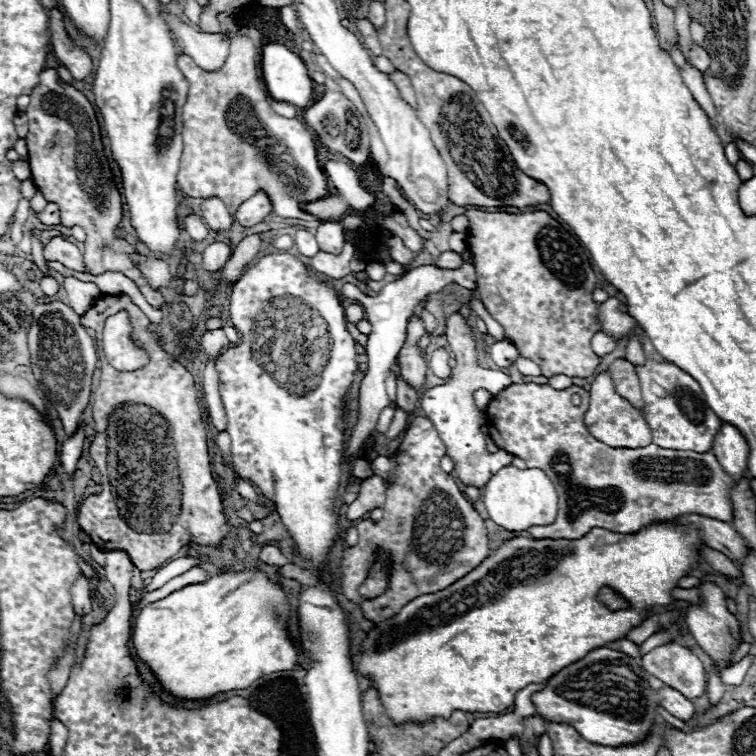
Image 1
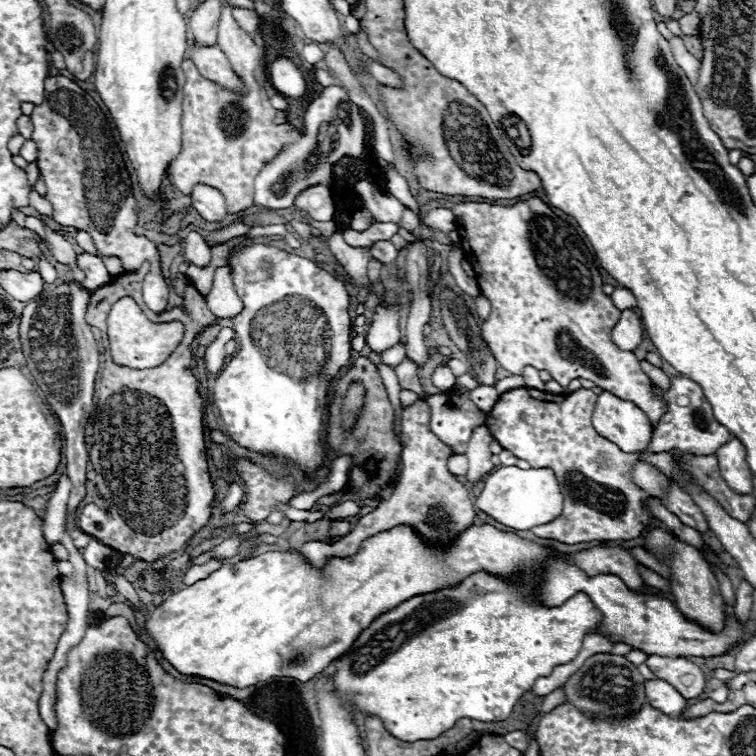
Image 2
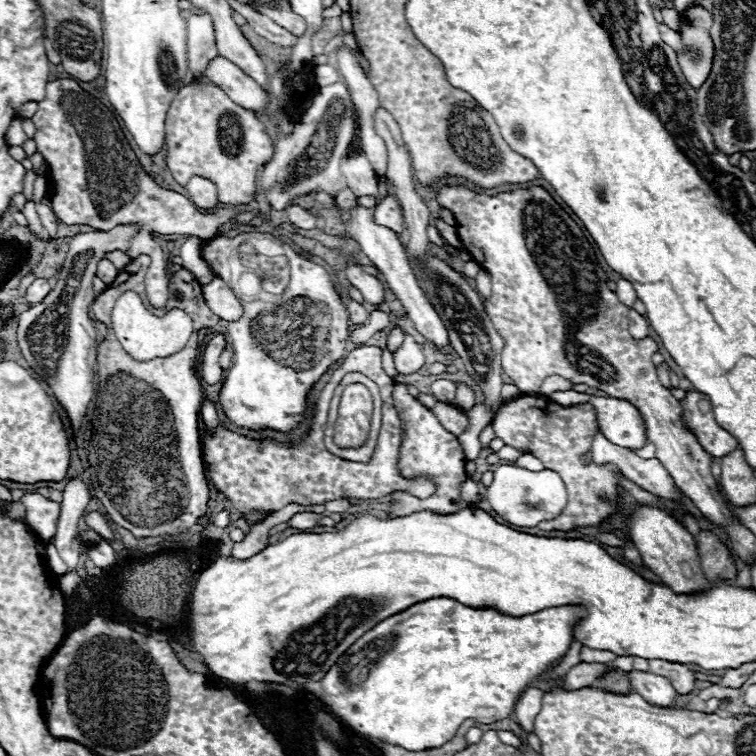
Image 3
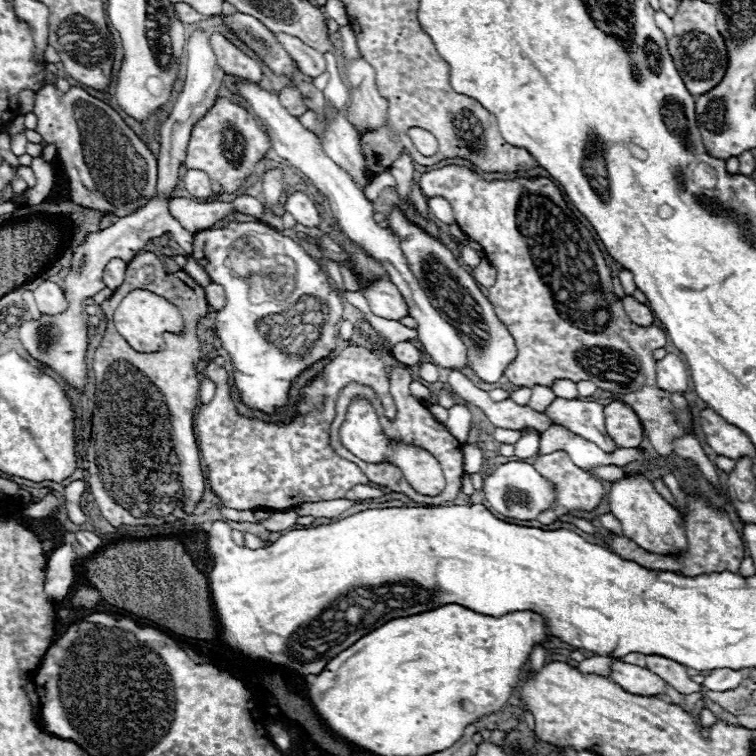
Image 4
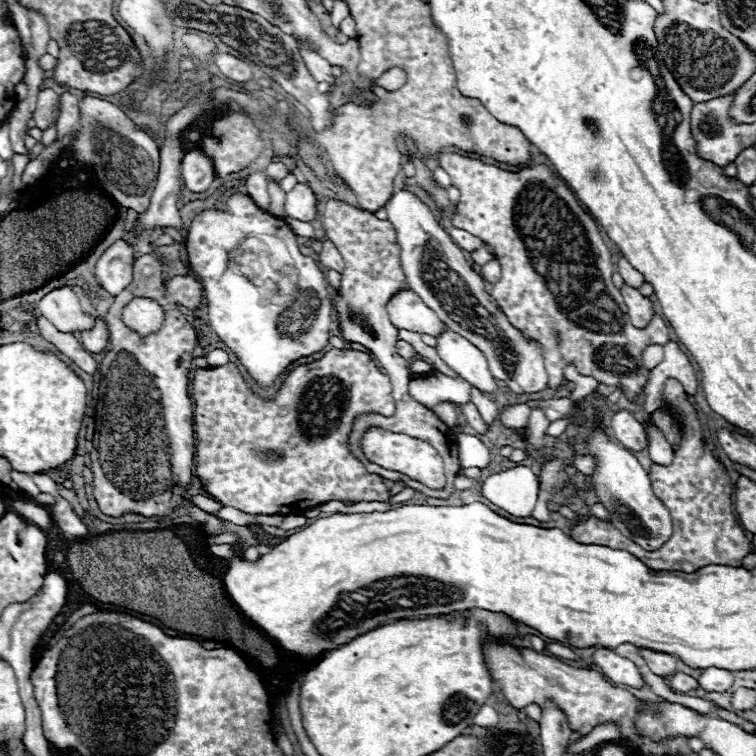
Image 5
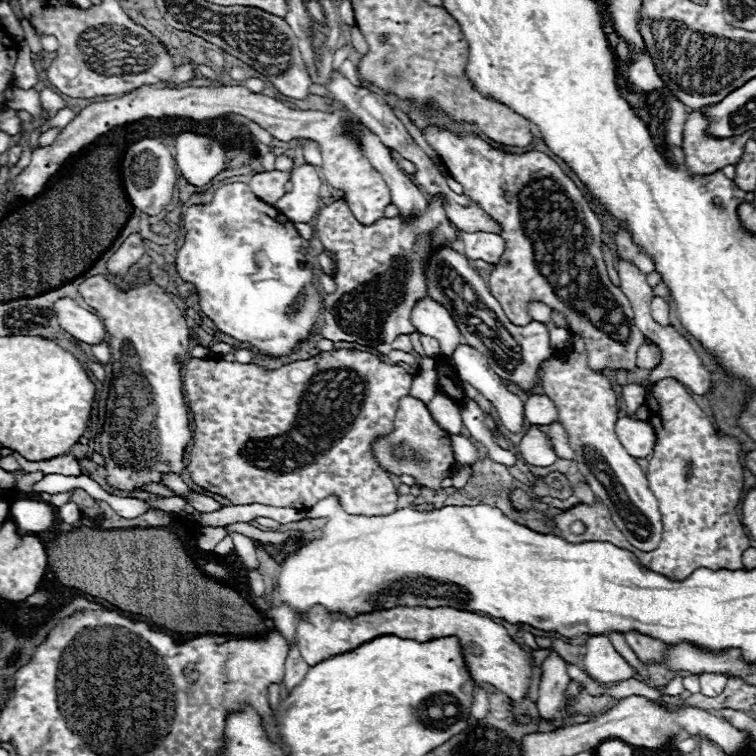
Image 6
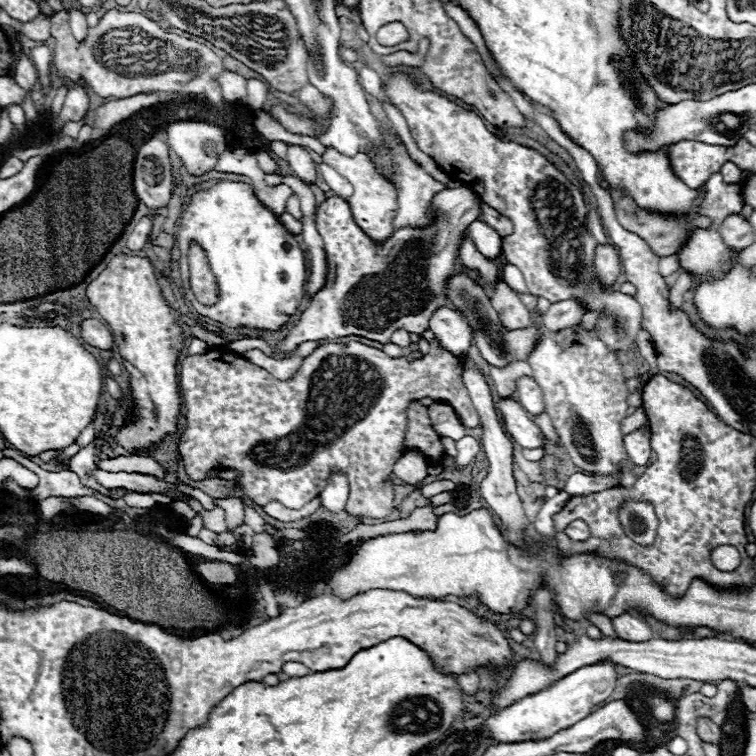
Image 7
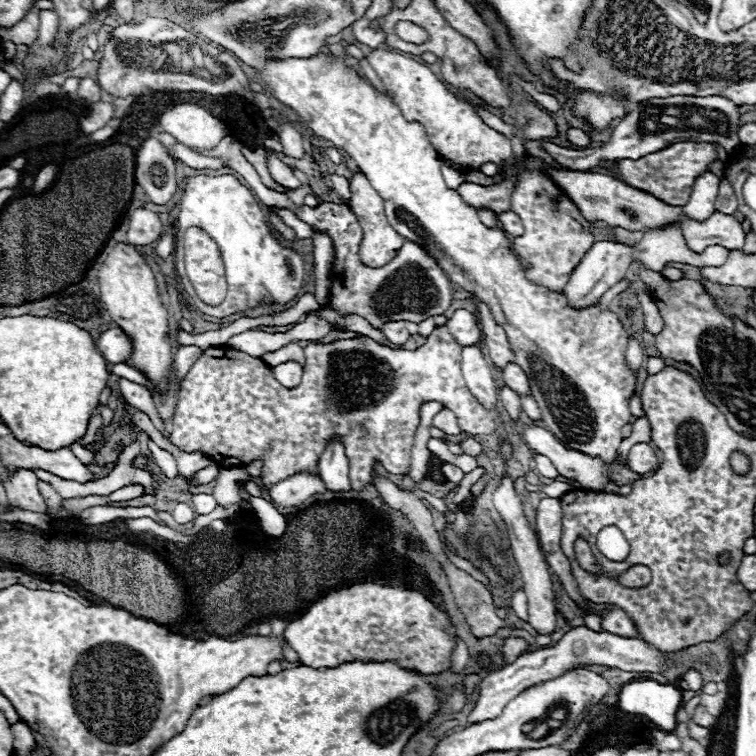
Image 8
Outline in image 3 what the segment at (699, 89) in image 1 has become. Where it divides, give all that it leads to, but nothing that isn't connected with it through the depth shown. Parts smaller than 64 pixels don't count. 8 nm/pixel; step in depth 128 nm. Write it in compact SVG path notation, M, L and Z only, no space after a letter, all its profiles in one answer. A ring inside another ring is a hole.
M660 24L660 36L662 36L662 40L664 40L666 44L670 44L670 48L674 48L674 52L676 52L676 54L680 54L680 52L684 50L684 44L682 44L680 34L678 34L678 32L674 32L674 30L670 30L668 26Z

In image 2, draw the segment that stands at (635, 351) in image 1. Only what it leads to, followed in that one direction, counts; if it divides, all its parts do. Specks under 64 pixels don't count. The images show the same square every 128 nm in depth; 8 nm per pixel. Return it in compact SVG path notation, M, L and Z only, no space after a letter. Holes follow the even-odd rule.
M640 360L640 368L656 382L656 384L660 384L660 386L664 386L664 388L668 388L670 386L670 382L668 382L668 376L658 368L658 366L652 366L650 362L646 362L646 360Z

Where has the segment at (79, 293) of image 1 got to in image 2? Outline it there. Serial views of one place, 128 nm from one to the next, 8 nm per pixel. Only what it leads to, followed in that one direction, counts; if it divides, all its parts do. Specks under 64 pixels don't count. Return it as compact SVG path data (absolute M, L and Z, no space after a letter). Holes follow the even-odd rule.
M28 216L25 219L25 227L35 232L42 239L43 243L45 243L46 252L50 254L50 247L41 220L36 217Z

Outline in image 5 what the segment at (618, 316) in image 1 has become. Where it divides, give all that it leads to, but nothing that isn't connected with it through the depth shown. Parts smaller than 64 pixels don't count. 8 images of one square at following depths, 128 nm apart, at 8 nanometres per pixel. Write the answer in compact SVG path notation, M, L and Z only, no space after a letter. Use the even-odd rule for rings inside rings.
M620 256L620 260L618 260L618 272L620 272L620 276L624 278L624 282L626 282L628 286L632 286L632 288L640 288L640 286L644 284L644 276L642 276L636 268L632 268L632 266L624 260L624 256Z

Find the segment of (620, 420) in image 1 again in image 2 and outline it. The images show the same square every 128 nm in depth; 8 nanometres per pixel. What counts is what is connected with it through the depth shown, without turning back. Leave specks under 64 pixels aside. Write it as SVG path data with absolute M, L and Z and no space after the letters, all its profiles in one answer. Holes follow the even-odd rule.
M608 390L598 394L592 412L592 426L622 452L644 450L652 440L652 424L648 416L636 404L618 400L618 396Z

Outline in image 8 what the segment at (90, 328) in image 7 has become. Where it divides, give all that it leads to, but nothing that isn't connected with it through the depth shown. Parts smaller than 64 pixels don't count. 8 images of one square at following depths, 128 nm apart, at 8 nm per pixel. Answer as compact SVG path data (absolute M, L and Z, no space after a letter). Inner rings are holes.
M118 326L102 332L96 340L96 346L102 352L102 356L112 364L124 362L132 354L132 340Z

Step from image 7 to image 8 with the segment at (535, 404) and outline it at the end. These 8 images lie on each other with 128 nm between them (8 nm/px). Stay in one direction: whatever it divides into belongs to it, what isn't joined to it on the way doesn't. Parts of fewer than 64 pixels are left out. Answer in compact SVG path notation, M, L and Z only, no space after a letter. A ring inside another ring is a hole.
M508 364L508 366L506 366L506 370L504 370L504 382L506 382L514 392L518 392L520 396L530 396L528 376L526 376L526 372L524 372L518 364Z

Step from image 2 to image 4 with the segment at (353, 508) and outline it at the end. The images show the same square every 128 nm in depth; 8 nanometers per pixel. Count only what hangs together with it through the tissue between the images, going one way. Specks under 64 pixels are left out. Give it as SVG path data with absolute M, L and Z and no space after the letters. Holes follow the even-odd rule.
M282 510L282 512L274 512L268 520L262 520L262 526L270 532L282 532L292 528L296 520L298 520L298 514L294 510Z

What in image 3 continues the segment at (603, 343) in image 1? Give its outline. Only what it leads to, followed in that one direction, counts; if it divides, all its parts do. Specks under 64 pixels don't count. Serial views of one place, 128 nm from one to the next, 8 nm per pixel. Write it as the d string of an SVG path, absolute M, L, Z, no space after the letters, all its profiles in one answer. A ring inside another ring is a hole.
M630 308L628 312L628 330L636 340L645 338L650 332L648 320L642 314L638 314L634 308Z

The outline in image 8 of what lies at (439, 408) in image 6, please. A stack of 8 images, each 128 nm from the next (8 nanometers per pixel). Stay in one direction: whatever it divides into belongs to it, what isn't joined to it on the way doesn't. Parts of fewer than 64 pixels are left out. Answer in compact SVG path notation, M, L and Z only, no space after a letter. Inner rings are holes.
M442 408L436 416L434 416L434 428L438 428L438 430L442 430L444 434L450 434L450 436L458 436L458 434L462 434L462 430L460 430L460 426L458 426L458 420L456 420L456 416L454 416L454 412L450 412L448 408Z

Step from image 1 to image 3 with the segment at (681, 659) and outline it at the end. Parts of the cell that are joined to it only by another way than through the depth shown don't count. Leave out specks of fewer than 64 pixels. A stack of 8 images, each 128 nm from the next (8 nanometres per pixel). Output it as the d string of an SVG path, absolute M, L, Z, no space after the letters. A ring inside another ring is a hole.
M650 660L650 672L658 676L666 676L678 694L690 694L696 686L696 676L686 664L666 662L666 660Z

